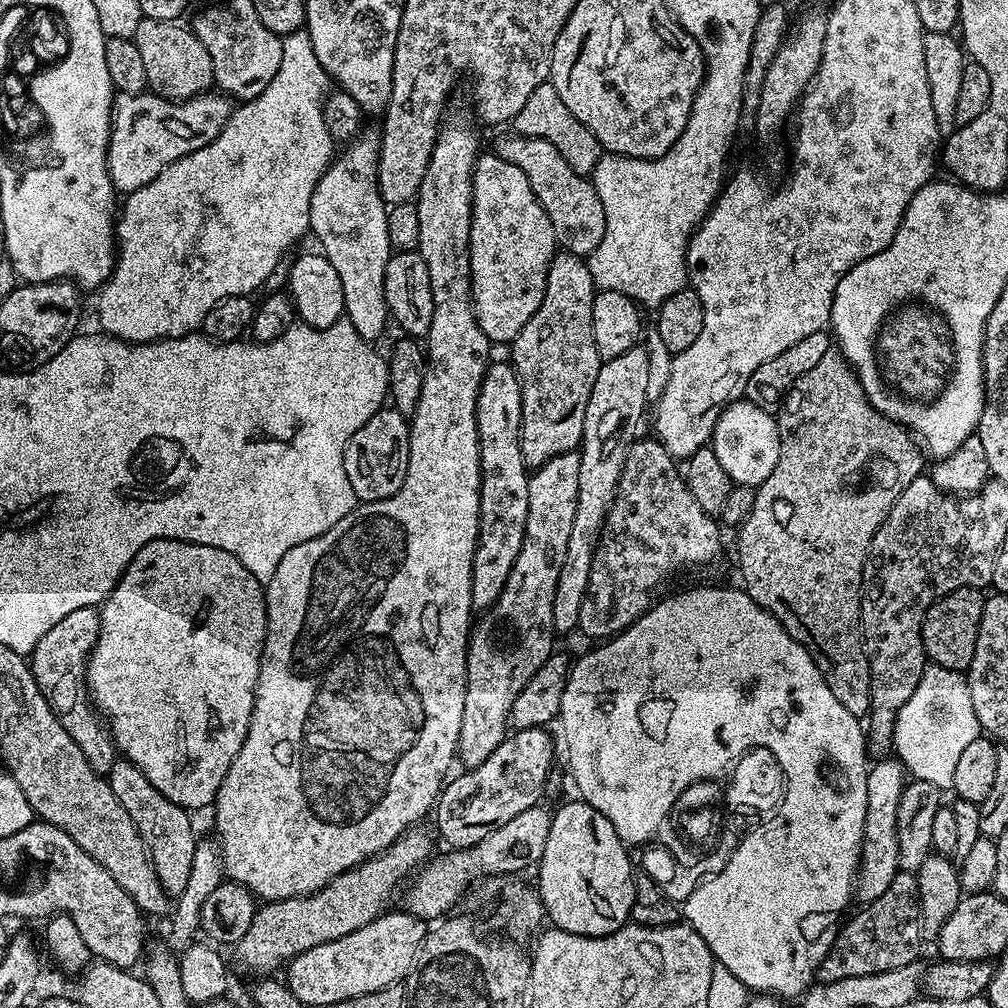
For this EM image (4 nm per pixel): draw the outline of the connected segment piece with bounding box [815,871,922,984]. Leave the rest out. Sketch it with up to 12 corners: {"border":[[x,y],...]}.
{"border":[[915,872],[837,931],[821,984],[882,974],[920,952]]}

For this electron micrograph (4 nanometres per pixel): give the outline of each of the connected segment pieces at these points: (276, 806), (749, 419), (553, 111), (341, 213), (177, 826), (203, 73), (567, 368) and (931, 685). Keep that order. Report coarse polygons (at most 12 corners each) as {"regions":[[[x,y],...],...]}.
{"regions":[[[480,140],[414,201],[402,490],[286,550],[223,875],[318,892],[457,759],[480,533]],[[741,398],[721,409],[710,447],[735,485],[778,464],[771,413]],[[538,86],[510,124],[542,138],[579,176],[602,155],[598,138],[562,102]],[[361,131],[314,186],[310,232],[363,340],[390,324],[380,137]],[[129,760],[106,779],[177,898],[198,843],[189,809]],[[141,19],[135,34],[148,88],[188,100],[213,87],[191,27]],[[557,251],[511,341],[520,449],[577,451],[601,358],[585,257]],[[925,667],[892,745],[911,779],[948,790],[981,735],[967,679]]]}

